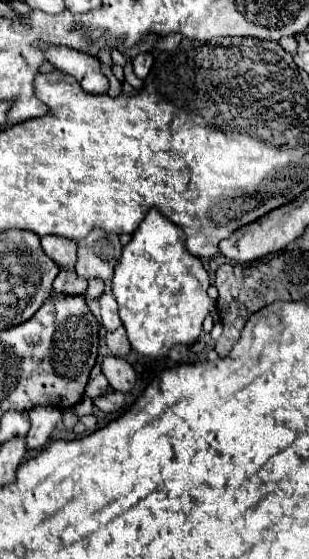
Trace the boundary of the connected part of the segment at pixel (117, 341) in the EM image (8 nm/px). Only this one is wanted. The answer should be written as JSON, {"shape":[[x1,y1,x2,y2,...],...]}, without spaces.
{"shape":[[119,327,117,331,107,333,107,347,109,347,111,353,117,355,117,357,125,357,125,355,131,351,131,347,129,347,129,339,127,339,123,327]]}

